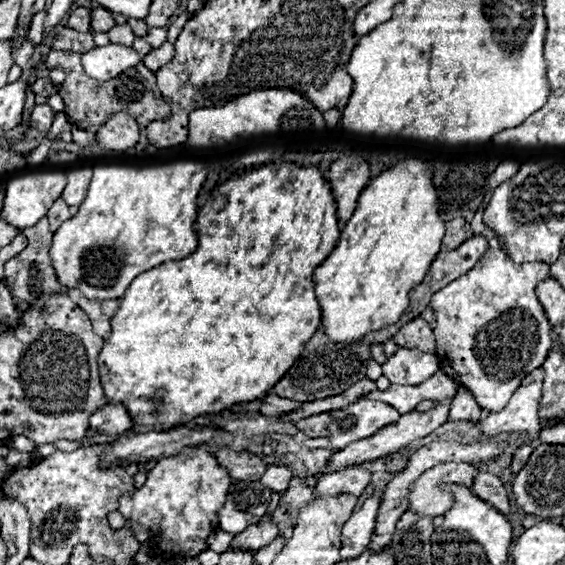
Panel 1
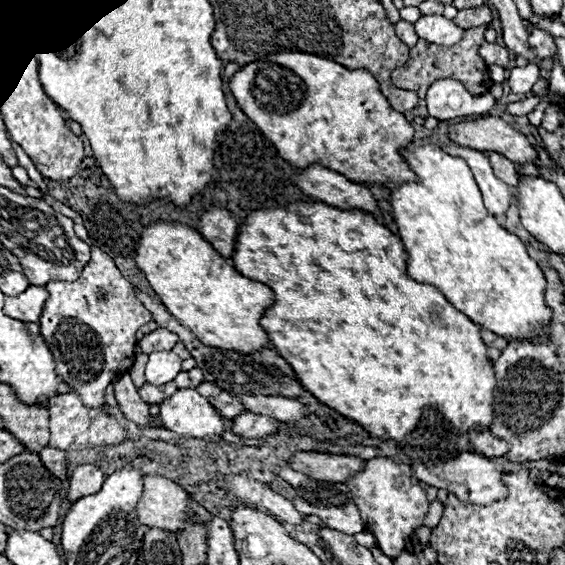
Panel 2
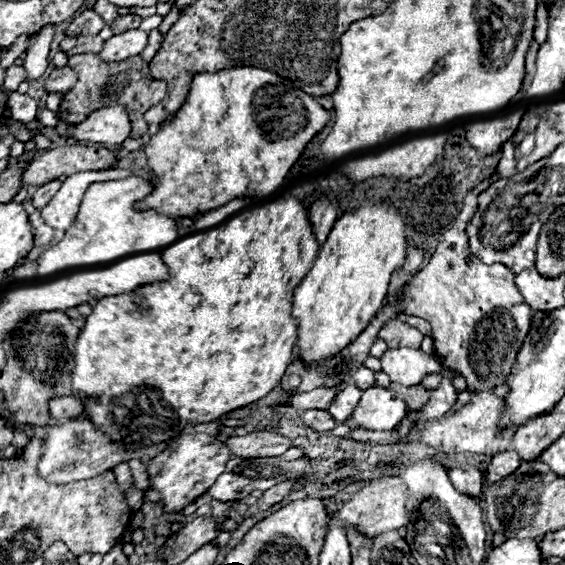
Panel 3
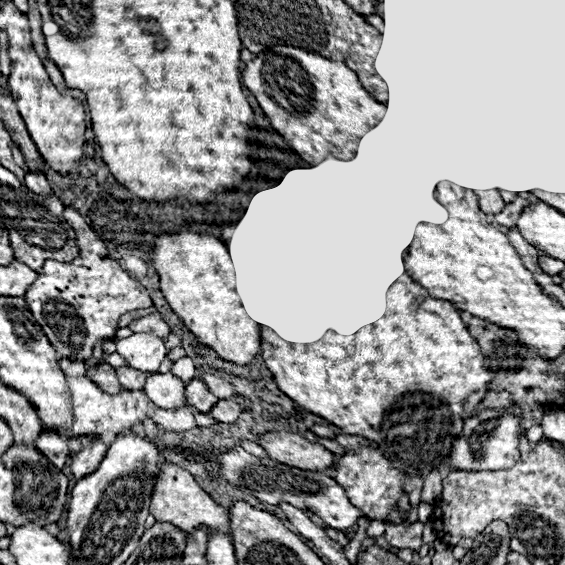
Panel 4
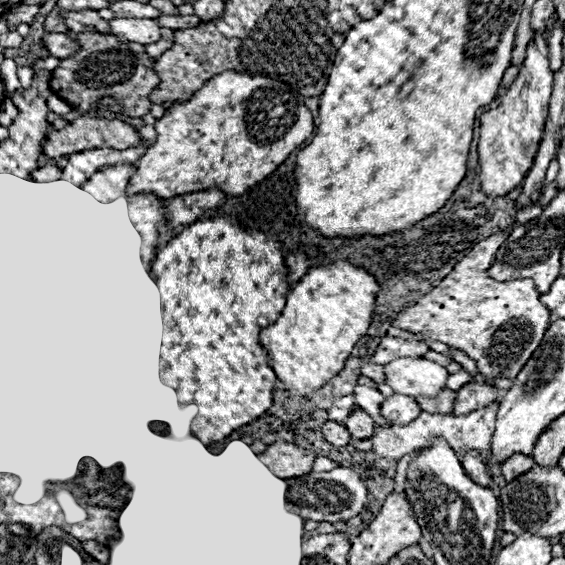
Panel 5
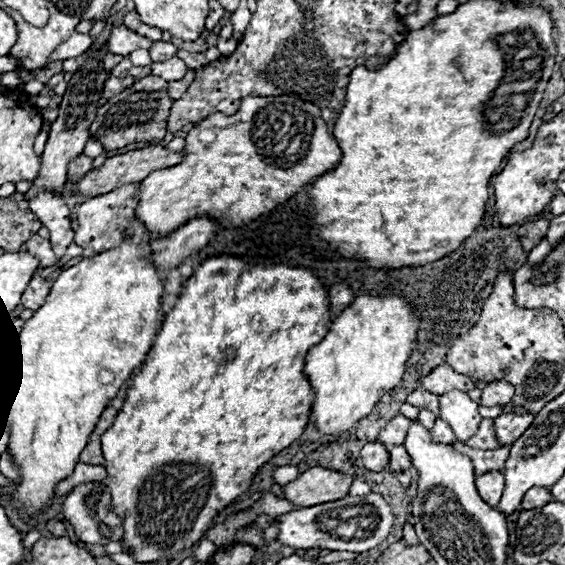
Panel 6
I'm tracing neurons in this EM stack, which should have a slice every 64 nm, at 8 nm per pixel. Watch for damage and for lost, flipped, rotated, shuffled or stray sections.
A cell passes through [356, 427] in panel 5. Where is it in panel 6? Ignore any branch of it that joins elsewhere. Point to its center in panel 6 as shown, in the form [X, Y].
[399, 462]

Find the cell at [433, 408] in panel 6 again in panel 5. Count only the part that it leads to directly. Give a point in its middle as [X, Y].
[374, 372]

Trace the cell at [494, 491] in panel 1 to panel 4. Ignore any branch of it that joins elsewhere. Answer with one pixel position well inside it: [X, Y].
[84, 463]

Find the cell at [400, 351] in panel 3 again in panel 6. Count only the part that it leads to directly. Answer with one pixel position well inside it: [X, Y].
[463, 417]

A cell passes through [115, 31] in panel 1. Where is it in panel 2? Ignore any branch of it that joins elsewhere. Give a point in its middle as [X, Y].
[432, 6]

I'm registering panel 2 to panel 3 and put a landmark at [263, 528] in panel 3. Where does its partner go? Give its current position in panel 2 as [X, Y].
[306, 557]

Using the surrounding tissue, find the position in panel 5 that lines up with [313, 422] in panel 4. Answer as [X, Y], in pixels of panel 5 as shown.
[250, 432]

